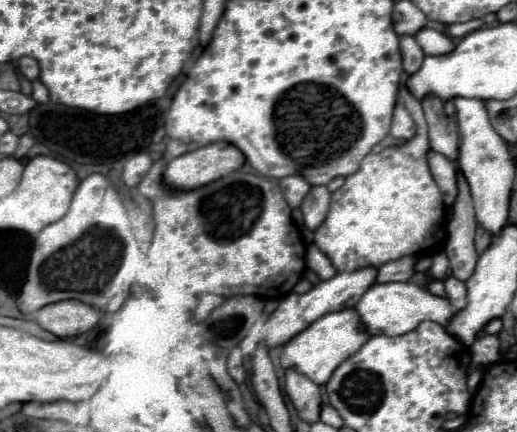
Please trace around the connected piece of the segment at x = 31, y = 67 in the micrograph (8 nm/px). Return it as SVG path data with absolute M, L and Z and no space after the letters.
M21 57L21 59L17 61L17 65L19 65L19 71L21 71L29 81L33 81L33 79L39 77L39 65L37 65L37 61L35 61L33 57Z

